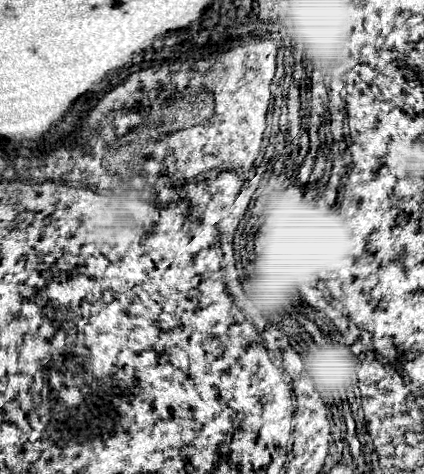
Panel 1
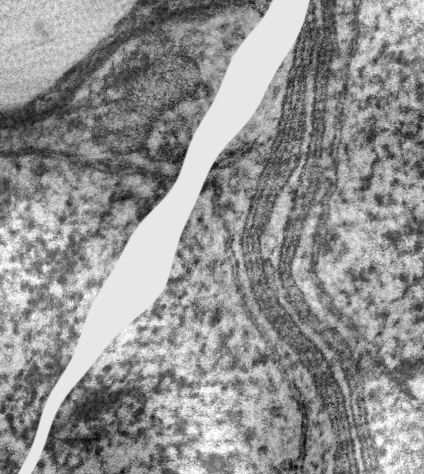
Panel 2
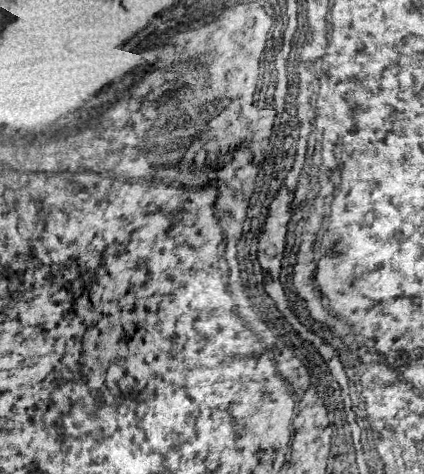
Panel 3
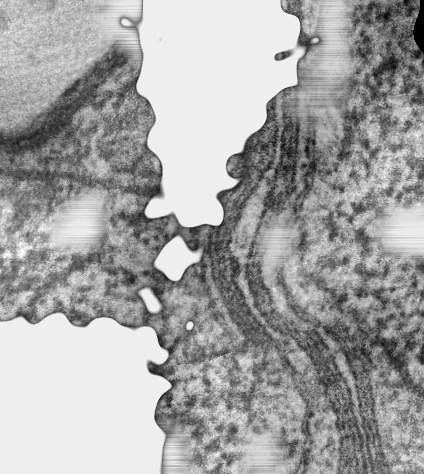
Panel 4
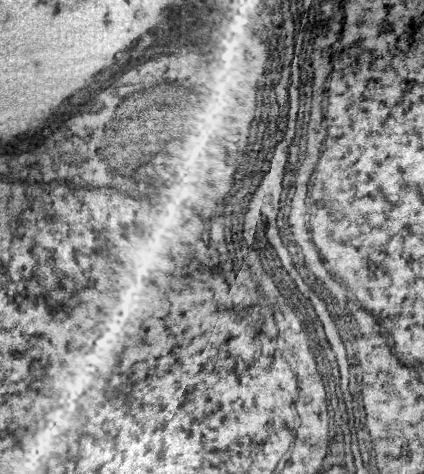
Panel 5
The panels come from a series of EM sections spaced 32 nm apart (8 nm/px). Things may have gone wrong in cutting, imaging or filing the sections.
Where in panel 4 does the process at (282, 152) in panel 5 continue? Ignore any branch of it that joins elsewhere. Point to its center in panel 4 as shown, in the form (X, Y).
(243, 234)

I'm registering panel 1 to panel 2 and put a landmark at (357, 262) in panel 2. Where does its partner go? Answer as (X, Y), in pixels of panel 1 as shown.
(361, 244)

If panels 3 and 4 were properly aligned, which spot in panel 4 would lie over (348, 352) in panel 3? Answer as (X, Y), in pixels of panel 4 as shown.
(354, 343)

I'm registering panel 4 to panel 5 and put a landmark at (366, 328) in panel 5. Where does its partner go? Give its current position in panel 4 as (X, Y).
(376, 356)

